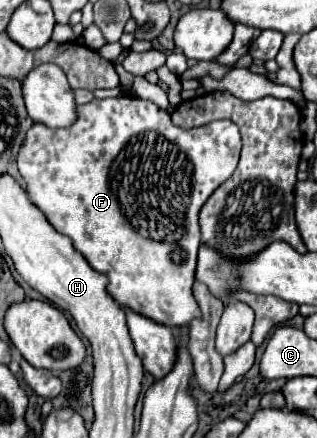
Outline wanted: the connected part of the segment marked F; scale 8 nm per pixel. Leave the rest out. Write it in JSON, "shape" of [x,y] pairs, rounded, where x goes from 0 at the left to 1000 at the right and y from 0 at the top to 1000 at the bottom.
{"shape":[[[372,219],[372,224],[334,224],[334,228],[290,228],[278,237],[252,237],[240,242],[240,279],[227,288],[208,292],[151,292],[139,283],[107,283],[69,333],[57,347],[57,388],[82,416],[82,434],[95,443],[95,457],[139,479],[139,489],[151,493],[151,507],[189,530],[208,534],[227,553],[233,566],[278,594],[278,603],[334,626],[341,630],[341,671],[385,699],[416,703],[423,712],[467,721],[505,740],[524,744],[580,744],[593,740],[606,726],[631,721],[631,703],[606,676],[606,648],[612,648],[612,612],[618,612],[618,580],[625,580],[625,562],[631,562],[631,516],[625,516],[625,484],[644,470],[644,461],[656,457],[656,447],[700,420],[713,416],[732,393],[744,388],[751,374],[751,356],[757,356],[757,301],[751,288],[726,274],[675,274],[656,279],[644,288],[625,292],[568,292],[555,288],[530,256],[498,247],[492,237],[479,237],[473,228],[448,228],[448,224],[423,224],[423,219]]]}

